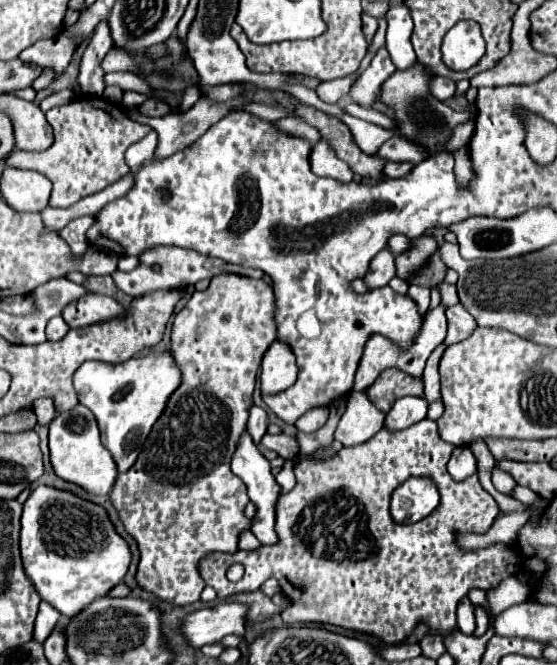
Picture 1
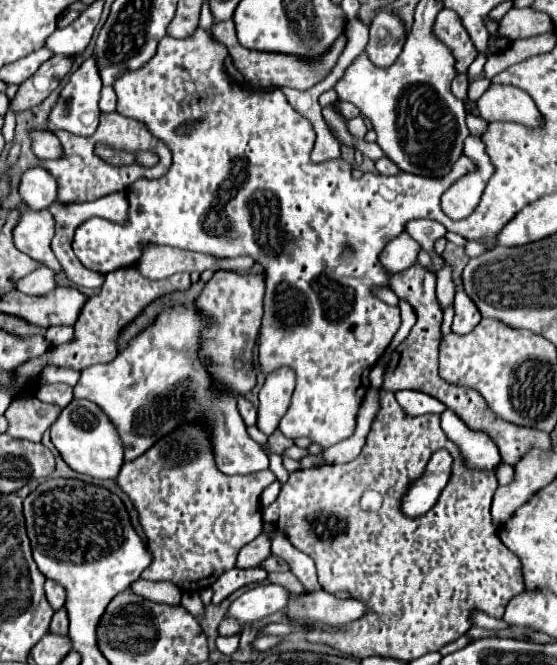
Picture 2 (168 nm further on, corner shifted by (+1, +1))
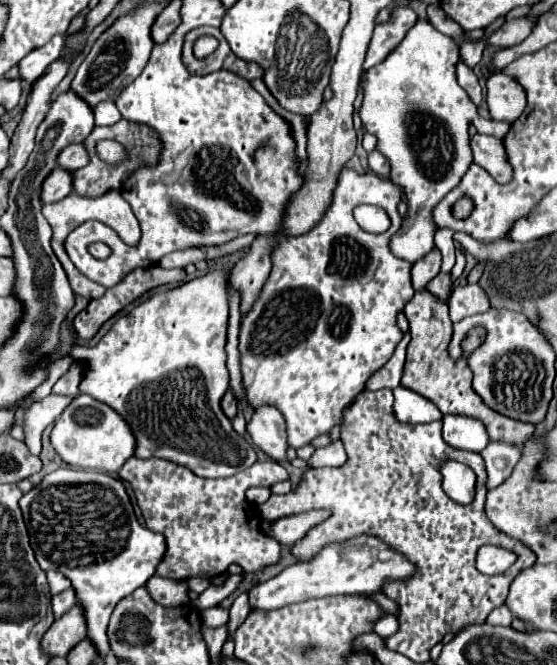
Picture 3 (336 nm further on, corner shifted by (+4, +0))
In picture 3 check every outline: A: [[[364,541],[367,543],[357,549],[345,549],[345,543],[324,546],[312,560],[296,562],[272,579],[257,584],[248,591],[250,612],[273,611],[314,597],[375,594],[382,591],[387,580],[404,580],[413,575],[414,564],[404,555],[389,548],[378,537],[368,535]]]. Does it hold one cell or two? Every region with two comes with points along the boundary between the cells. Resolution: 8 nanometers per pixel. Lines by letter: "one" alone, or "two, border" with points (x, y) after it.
A: one

